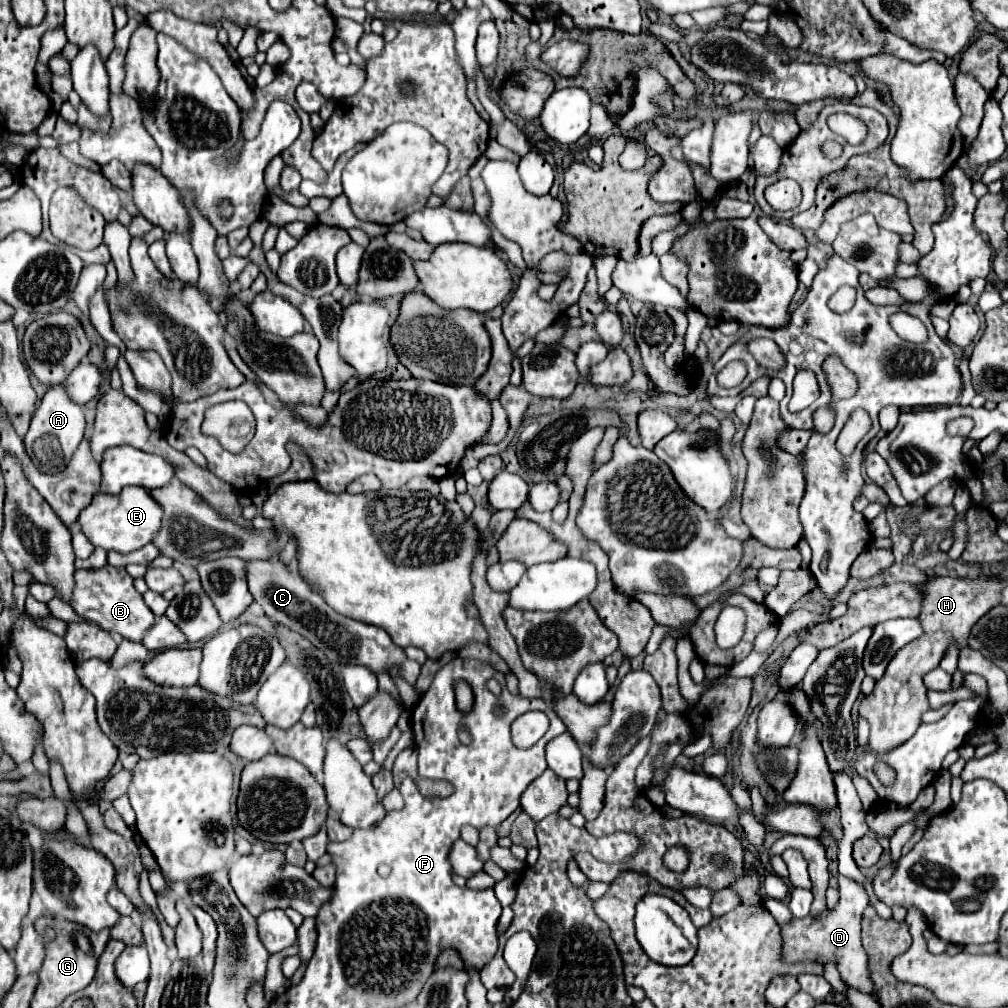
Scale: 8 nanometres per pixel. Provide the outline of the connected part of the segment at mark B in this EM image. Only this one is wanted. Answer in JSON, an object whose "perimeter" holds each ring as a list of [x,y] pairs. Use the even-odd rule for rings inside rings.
{"perimeter":[[[104,565],[100,569],[78,569],[74,573],[74,591],[70,599],[70,607],[90,623],[96,623],[102,631],[118,633],[128,641],[142,641],[144,633],[156,621],[154,613],[146,607],[142,595],[134,589],[132,577],[126,569]]]}

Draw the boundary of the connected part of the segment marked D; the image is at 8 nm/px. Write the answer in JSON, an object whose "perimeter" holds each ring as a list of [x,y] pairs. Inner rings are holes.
{"perimeter":[[[840,875],[840,901],[834,911],[824,911],[818,921],[810,915],[804,919],[794,919],[790,925],[782,927],[784,937],[784,957],[788,961],[796,959],[814,959],[818,963],[828,963],[836,959],[840,977],[850,985],[864,993],[872,993],[872,981],[868,977],[868,955],[860,943],[860,917],[862,911],[868,907],[868,895],[862,883]]]}

